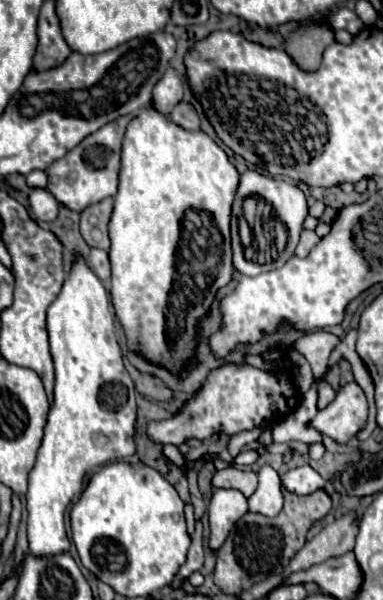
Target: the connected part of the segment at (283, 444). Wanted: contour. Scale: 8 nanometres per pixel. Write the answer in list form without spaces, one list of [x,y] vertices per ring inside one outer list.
[[[316,383],[304,395],[304,403],[300,405],[300,409],[282,417],[274,425],[274,429],[272,429],[274,443],[270,445],[270,449],[284,455],[288,449],[298,447],[300,443],[304,443],[304,445],[322,443],[322,435],[318,431],[314,431],[312,427],[308,427],[308,421],[314,417],[314,405],[316,405]]]

